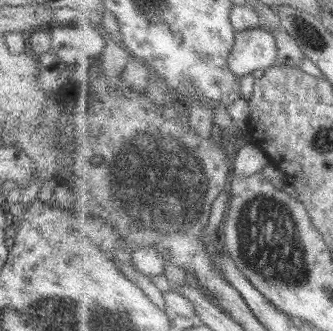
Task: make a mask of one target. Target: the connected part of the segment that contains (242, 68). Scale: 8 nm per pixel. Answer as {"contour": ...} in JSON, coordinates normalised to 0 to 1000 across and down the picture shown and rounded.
{"contour":[[[799,82],[712,100],[712,133],[694,169],[691,202],[721,233],[763,215],[805,215],[841,181],[832,112]]]}

